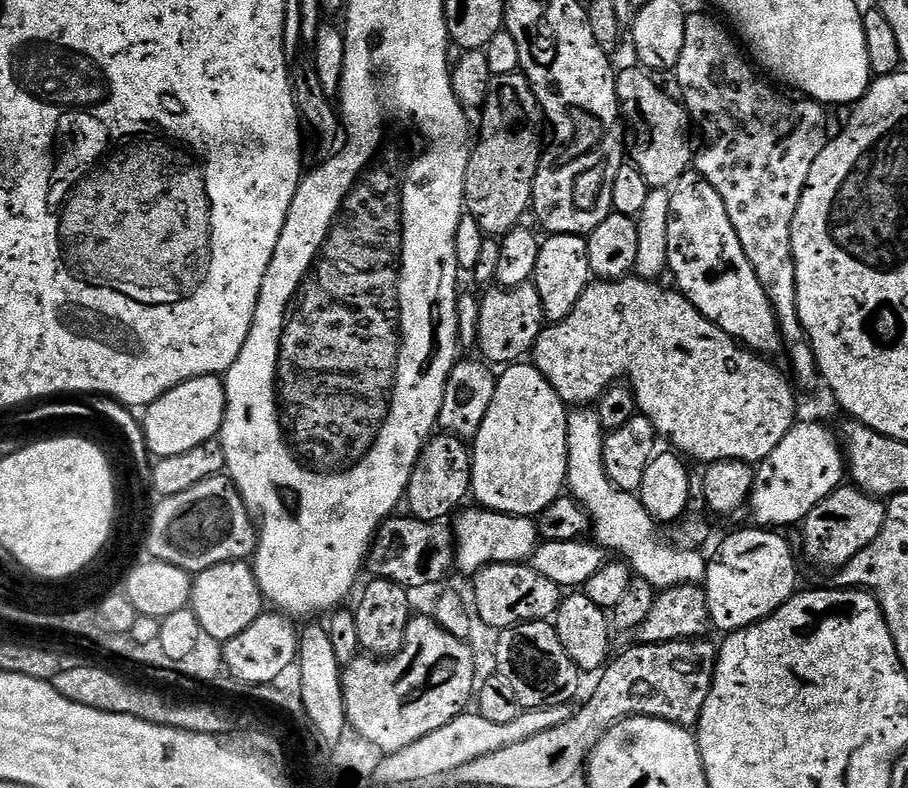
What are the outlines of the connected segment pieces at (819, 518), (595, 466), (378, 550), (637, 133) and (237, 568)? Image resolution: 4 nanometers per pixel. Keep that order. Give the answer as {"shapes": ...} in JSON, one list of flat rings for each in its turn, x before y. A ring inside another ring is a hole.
{"shapes":[[[855,486,838,487,822,502,818,502,818,506,814,506,814,510,810,510,804,520,804,552,814,563,838,570,846,566,854,554,866,550,866,546,878,538,887,513,883,499,869,496]],[[580,406,575,410,569,411,568,413,568,425,566,426,566,442,567,442,567,470,568,470,568,482,567,489,571,494,572,498,579,501,581,507,584,508,586,513,589,515,589,519,592,525,592,532,596,534,594,536,595,543,600,545,605,551,611,552,614,550,616,552,621,552,623,556,621,556,631,567,633,573,639,578,646,581,652,588,657,590,663,590,666,588,673,588,676,585,688,585,688,584,699,584,703,583,705,578,706,570,708,569,707,557,702,556,698,551,692,550,690,546,684,546,688,548,680,548,678,546,674,546,670,544,668,541,664,540,657,532,658,529,656,521,649,514,644,506,642,506,639,497,635,493,624,492,620,488,614,487,614,485,610,482,609,476,605,472,604,468,604,438,605,438,604,427,602,426,602,422,598,418,598,414,596,413,596,408,592,406]],[[411,514,393,515,385,520,376,539,372,542,372,551,366,561,367,571,381,580,392,580,407,590,428,588,439,580,444,580,454,568,456,545,454,532,447,523,430,520,417,520]],[[635,67,621,71,616,78,620,111,630,129,630,160,646,178,649,189,671,189,693,167,694,125,675,95,667,96,643,67]],[[235,560,195,573,190,607,198,618,201,633,207,639,209,636,212,640,223,642,238,638,238,634,242,634,242,630,246,630,250,622,257,620,260,613,265,611,266,601,256,581,253,565]]]}

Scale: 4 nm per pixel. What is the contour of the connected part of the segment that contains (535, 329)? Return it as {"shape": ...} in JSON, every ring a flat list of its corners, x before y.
{"shape":[[532,282,511,290,499,286,493,287,493,289,493,292,485,294,484,300,482,296,482,299,479,301,478,352,481,352,479,355,489,365,497,366,496,364,500,364,499,366,507,366,523,361,531,353,532,348,536,345,536,340,540,337,541,332,544,331,546,321,544,319,544,311,542,310,542,298,538,298,538,290,536,289,535,283]]}

